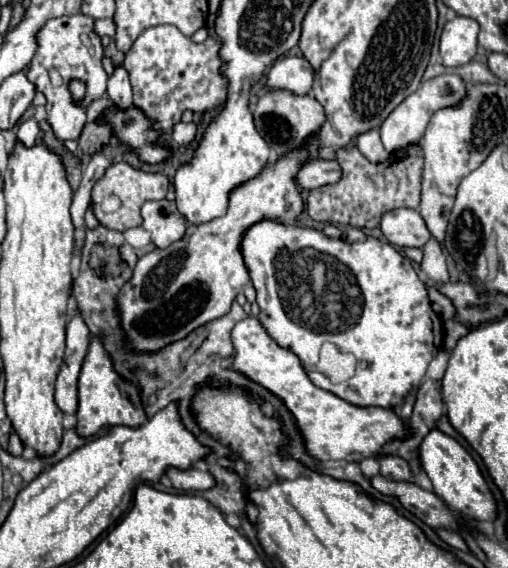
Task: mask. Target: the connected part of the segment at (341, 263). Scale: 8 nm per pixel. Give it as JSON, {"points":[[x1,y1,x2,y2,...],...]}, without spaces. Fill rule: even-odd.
{"points":[[262,220,262,222,254,224,250,230,246,230,244,240,242,240,242,254,244,254,244,262,246,262,246,266,248,266,248,272,250,272,250,276,252,276,252,284,254,284,254,278,258,278,258,280,262,278,262,280,266,280,266,282,262,282,262,288,274,288,274,290,270,290,270,296,264,296,262,312,260,312,260,316,258,316,260,322,264,324,264,328,268,330,268,334,270,334,282,348,292,350,292,352,300,358,300,362,302,362,302,366,304,366,306,370,312,370,312,368,316,366,316,362,318,362,318,348,320,348,324,342,332,342,332,344,338,346,342,352,350,352,350,354,356,356,356,360,358,360,356,374,354,374,350,380,346,380,346,382,334,386,334,394,336,394,336,396,340,396,340,398,344,398,346,402,356,404,356,406,382,406,382,408,390,408,390,406,400,404,400,402,408,396,408,392,410,392,412,388,418,388,418,386,420,386,420,380,422,380,422,376,426,374,426,368,428,368,428,364,430,364,432,358,434,358,434,352,438,352,438,346,442,346,442,332,444,332,444,330,442,330,442,320,440,320,440,318,434,314,434,310,430,308,430,300,428,300,426,286,418,280,416,270,412,268,410,260,408,260,406,256,402,256,398,250,394,250,388,242,380,242,380,240,376,240,376,238,372,238,372,236,370,236,368,240,364,240,364,242,346,242,346,240,342,240,342,238,332,240,332,238,324,236,322,232,312,230,312,228,298,228,298,226,280,224,280,222,274,222,274,220],[282,252,284,252,284,262,276,262,276,258,278,258],[314,270,326,274,326,278,324,278,324,288,320,288,320,290,316,290,316,286,312,286,312,278,310,278,310,276,314,274],[294,300,300,300,300,306,288,306,288,304,294,304]]}

